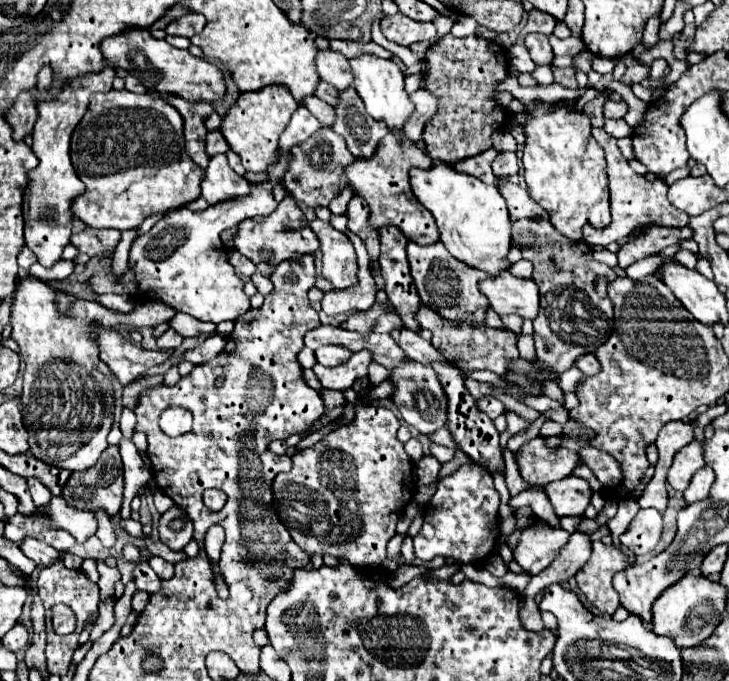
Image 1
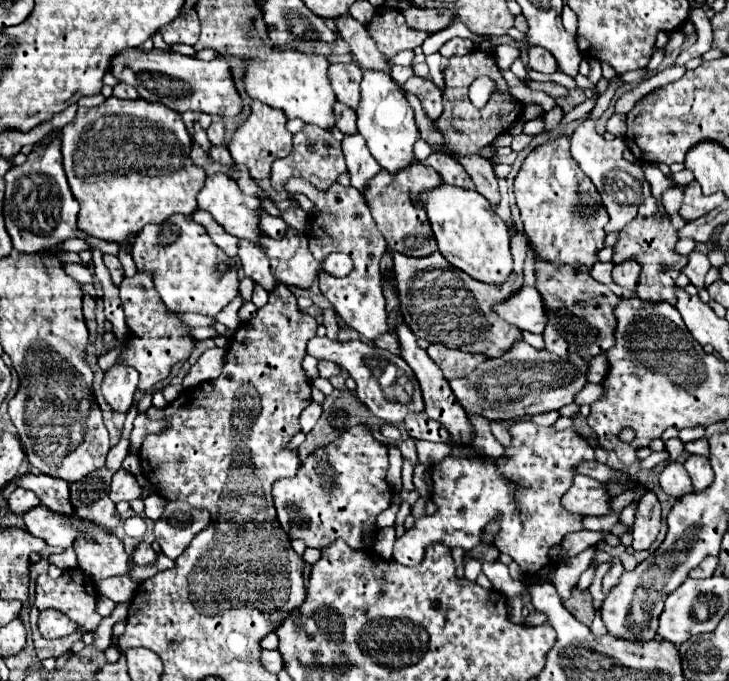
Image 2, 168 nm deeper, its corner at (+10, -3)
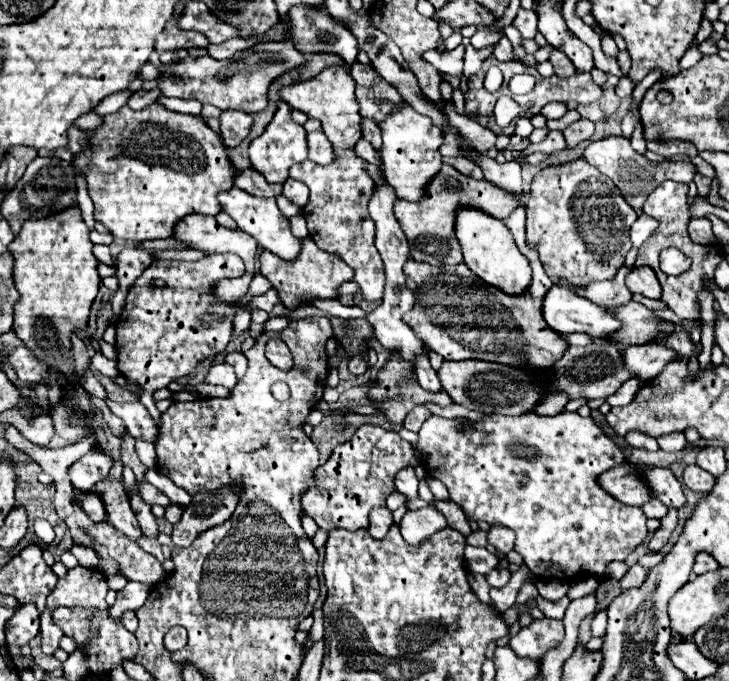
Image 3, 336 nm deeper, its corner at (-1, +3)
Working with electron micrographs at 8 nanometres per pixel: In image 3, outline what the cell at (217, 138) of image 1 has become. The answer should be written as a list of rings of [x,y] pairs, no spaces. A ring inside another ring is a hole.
[[[235,110],[221,112],[219,120],[221,120],[221,138],[229,148],[239,146],[249,136],[249,130],[253,126],[253,118],[247,112]]]

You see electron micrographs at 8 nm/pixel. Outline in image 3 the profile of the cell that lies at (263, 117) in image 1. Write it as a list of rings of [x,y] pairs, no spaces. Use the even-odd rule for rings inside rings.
[[[279,102],[279,108],[271,120],[271,124],[267,126],[267,130],[255,138],[249,146],[249,158],[251,164],[257,172],[261,172],[265,176],[267,182],[279,182],[283,184],[289,178],[289,168],[297,162],[307,160],[307,138],[305,138],[305,130],[303,126],[299,126],[297,122],[293,122],[291,118],[291,106],[287,106],[285,102]]]

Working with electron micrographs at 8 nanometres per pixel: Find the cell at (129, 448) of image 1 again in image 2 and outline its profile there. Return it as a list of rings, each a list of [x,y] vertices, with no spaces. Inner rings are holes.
[[[120,468],[114,478],[112,478],[112,486],[110,486],[110,500],[112,502],[120,502],[120,500],[134,500],[134,498],[140,498],[142,494],[142,486],[138,484],[136,476],[130,474],[128,470]]]

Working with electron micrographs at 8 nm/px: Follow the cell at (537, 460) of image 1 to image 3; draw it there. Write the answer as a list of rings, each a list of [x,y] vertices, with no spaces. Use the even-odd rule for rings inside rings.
[[[639,466],[645,474],[645,480],[649,482],[653,494],[667,506],[667,508],[683,508],[687,504],[687,498],[683,494],[683,488],[679,480],[673,476],[669,468],[651,468],[651,466]]]

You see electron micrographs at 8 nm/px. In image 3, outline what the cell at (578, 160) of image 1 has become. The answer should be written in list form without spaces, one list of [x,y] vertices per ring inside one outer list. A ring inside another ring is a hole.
[[[579,158],[563,166],[545,168],[535,176],[527,200],[527,246],[537,250],[553,284],[567,282],[573,288],[585,288],[589,282],[615,278],[617,270],[625,264],[625,254],[631,248],[629,230],[635,220],[637,212],[623,200],[619,188],[585,158]]]

